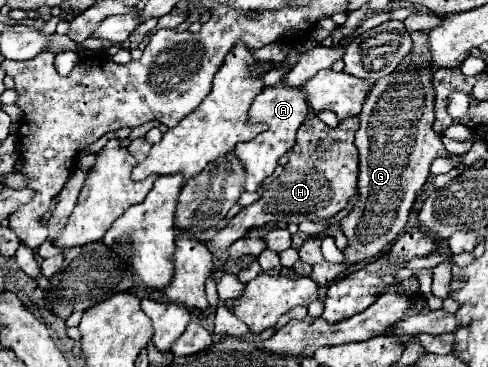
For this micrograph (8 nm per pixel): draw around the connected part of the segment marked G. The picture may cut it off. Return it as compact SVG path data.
M412 32L412 42L414 48L408 54L408 58L404 58L404 62L400 62L400 66L392 74L380 78L374 84L360 112L360 128L356 132L356 148L360 154L360 172L358 172L360 200L354 204L352 212L340 220L342 232L348 238L348 246L344 250L346 262L362 262L366 258L372 258L380 254L384 248L392 246L392 242L396 242L414 208L418 190L428 180L430 164L436 158L448 158L460 162L460 156L446 152L440 134L432 130L432 122L434 122L432 70L424 70L424 62L428 62L428 38L424 38L424 32Z

